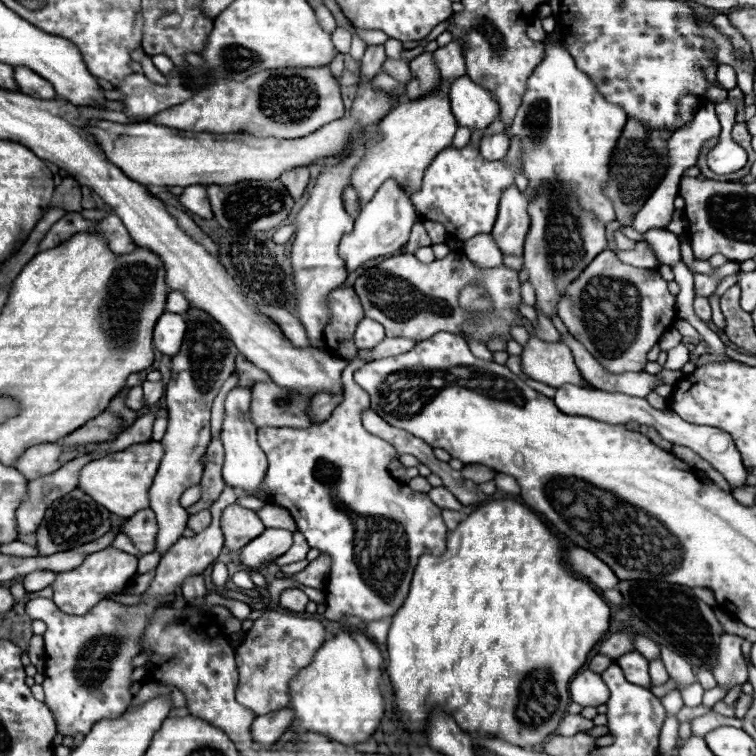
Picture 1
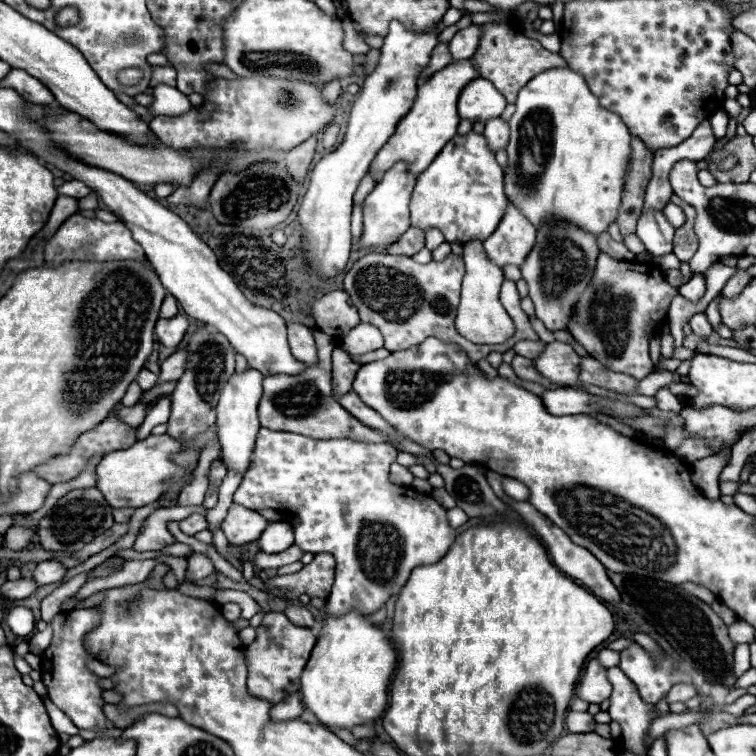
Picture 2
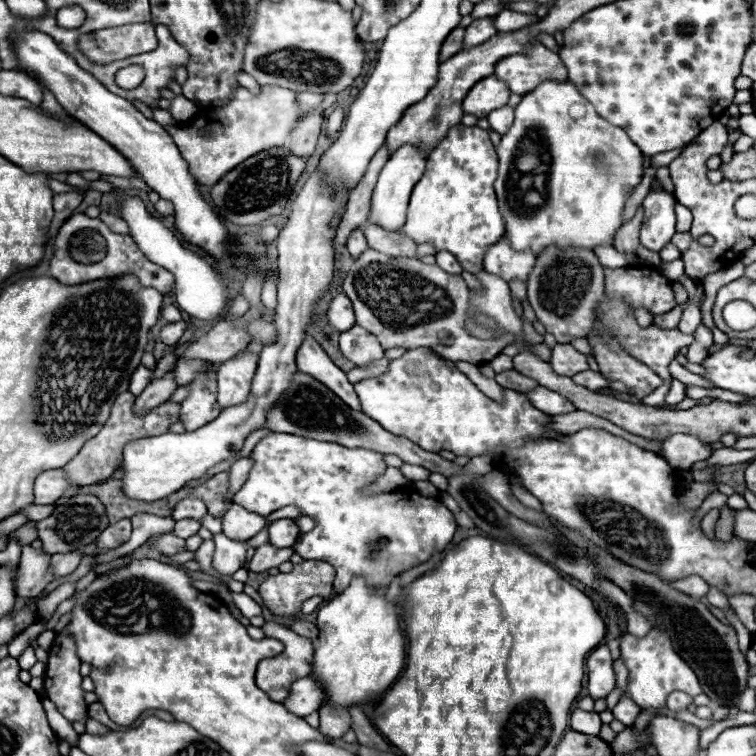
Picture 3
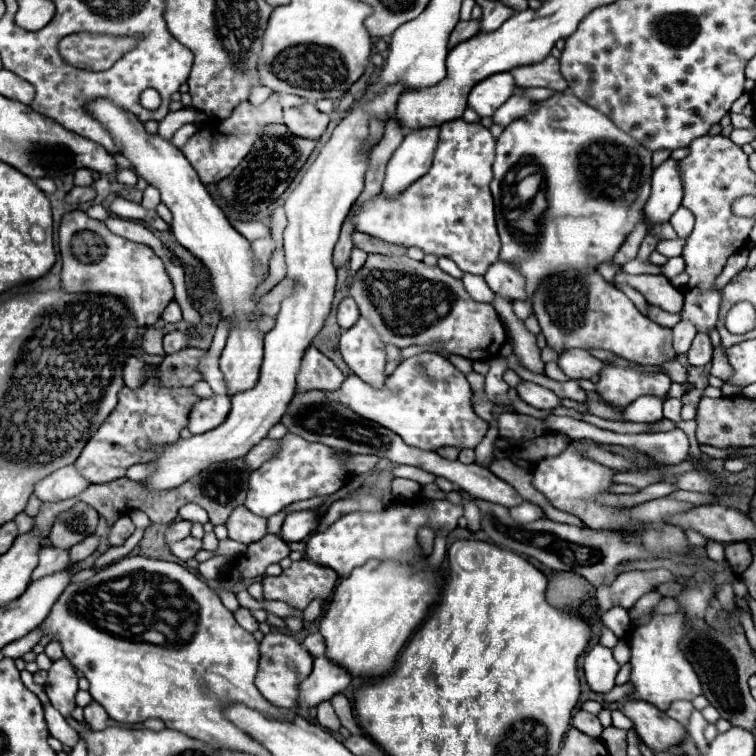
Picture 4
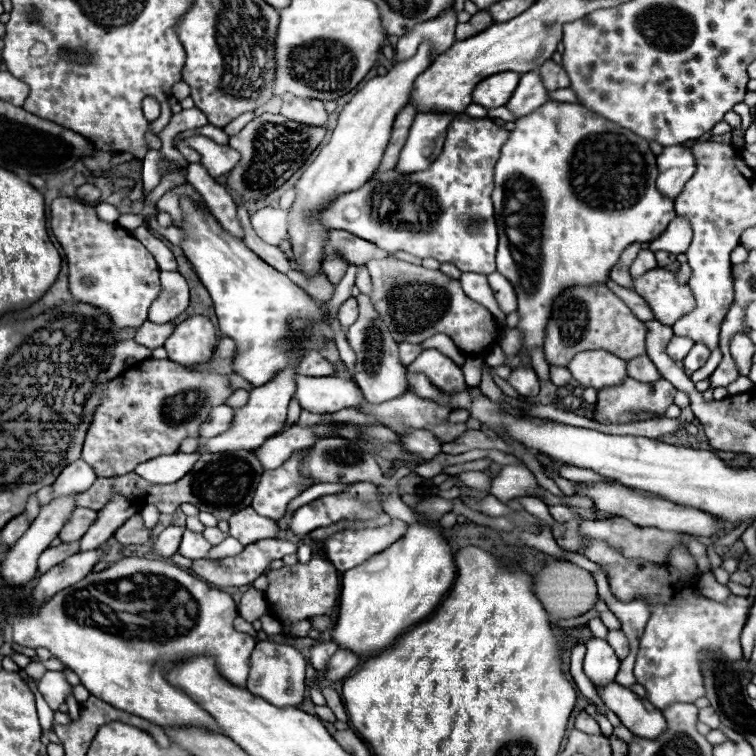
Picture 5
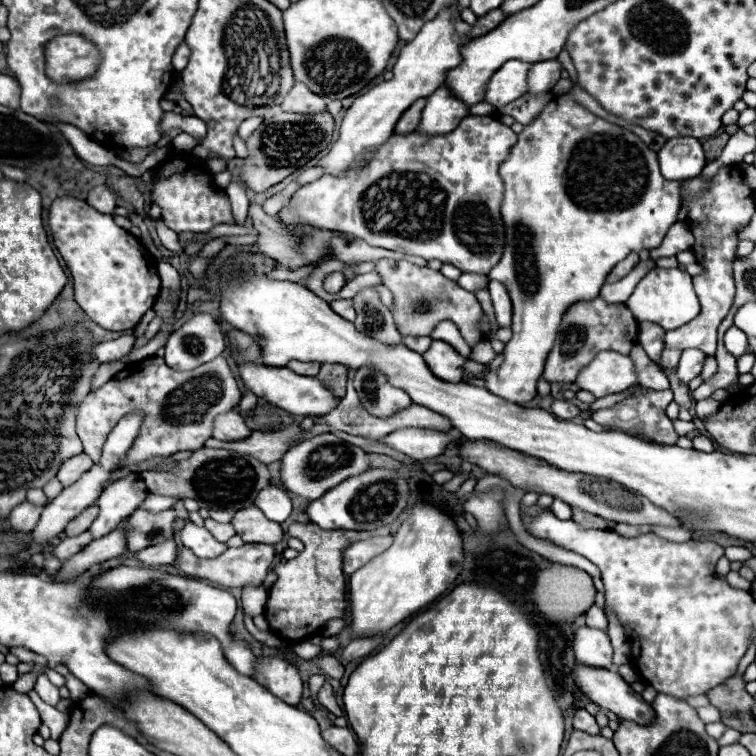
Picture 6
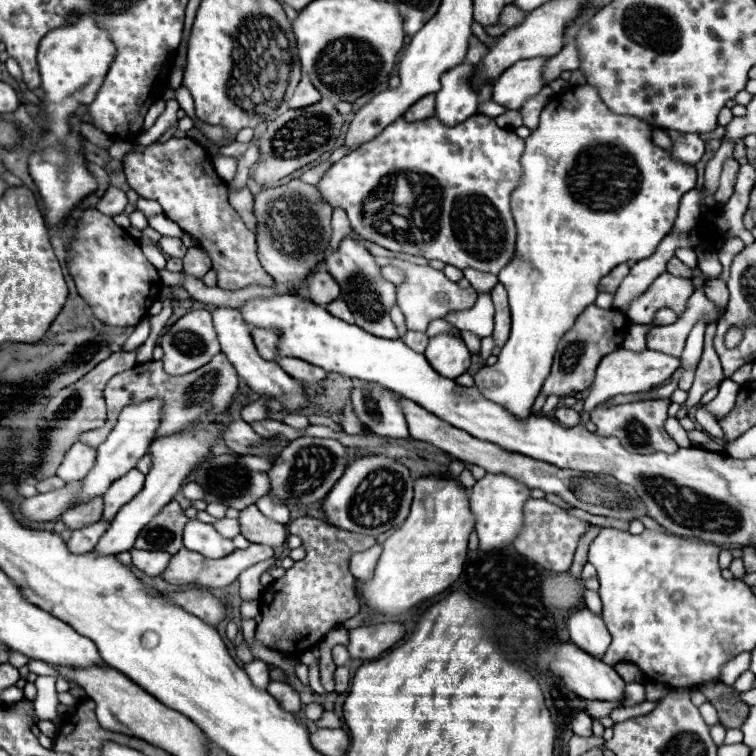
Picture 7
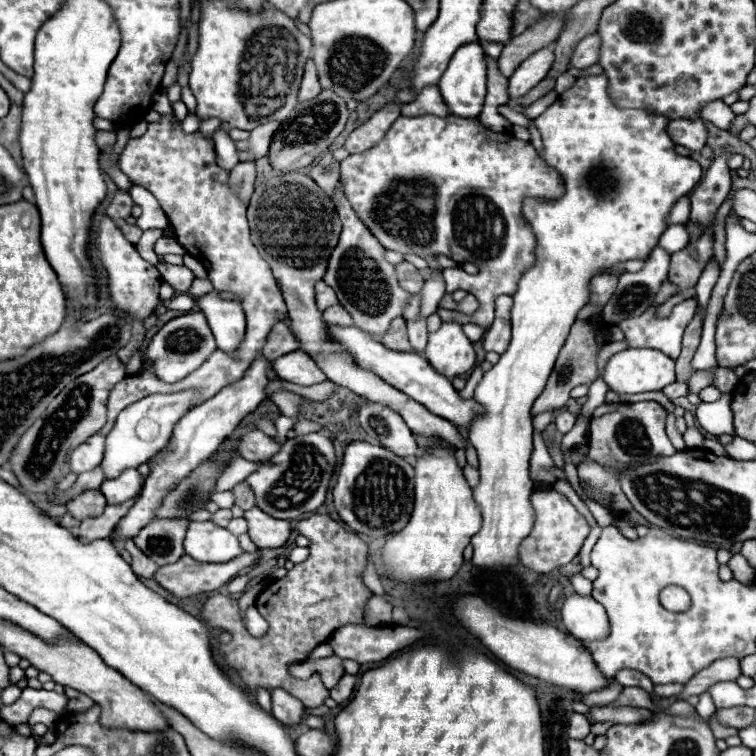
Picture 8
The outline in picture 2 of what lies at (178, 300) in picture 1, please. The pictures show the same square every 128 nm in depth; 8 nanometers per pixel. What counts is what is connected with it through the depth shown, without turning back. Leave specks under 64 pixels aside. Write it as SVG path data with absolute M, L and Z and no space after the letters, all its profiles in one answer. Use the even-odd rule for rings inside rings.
M170 294L164 298L162 302L162 310L160 310L160 318L174 318L178 314L178 302L176 298L172 298Z

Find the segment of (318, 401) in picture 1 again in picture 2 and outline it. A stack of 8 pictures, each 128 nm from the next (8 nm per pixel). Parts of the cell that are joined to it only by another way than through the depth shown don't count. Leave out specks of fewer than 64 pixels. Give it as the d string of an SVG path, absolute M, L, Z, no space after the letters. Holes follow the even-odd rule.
M336 348L332 352L332 376L336 382L336 388L334 388L336 398L340 398L340 394L346 394L352 388L358 368L360 368L360 364L346 360L346 352L342 348Z

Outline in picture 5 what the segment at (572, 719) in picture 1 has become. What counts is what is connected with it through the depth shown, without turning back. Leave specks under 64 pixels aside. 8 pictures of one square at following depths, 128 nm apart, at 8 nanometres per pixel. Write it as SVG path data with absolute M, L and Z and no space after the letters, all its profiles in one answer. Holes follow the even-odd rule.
M580 712L580 714L576 716L576 722L574 722L574 726L576 726L578 730L586 732L586 734L600 734L598 722L596 722L596 720L594 720L590 714L586 714L586 712Z

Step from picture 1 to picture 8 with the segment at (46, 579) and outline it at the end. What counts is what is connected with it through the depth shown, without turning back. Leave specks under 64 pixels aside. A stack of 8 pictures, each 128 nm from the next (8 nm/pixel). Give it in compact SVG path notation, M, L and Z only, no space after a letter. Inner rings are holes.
M124 470L124 474L104 480L100 486L100 492L106 496L108 504L118 504L124 500L130 500L142 484L142 476L136 470Z

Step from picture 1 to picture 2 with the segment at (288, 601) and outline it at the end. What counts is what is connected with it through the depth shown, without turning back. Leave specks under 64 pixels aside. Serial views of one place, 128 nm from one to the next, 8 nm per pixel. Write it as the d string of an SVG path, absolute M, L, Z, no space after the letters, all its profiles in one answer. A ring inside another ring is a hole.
M292 600L292 602L288 604L286 616L290 618L292 624L304 626L304 628L314 628L314 618L312 618L312 614L310 614L298 600Z

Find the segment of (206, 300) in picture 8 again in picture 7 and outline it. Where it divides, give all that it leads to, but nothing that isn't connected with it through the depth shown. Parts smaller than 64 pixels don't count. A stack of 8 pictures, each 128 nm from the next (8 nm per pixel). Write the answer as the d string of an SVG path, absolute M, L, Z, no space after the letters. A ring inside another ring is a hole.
M216 308L216 310L212 310L212 318L214 318L214 328L218 334L222 352L228 356L228 360L236 368L238 376L250 386L252 392L268 394L268 396L280 400L290 410L298 410L298 408L304 408L308 404L308 400L306 400L306 396L304 396L304 392L296 380L292 380L284 370L280 370L280 366L276 362L264 362L264 358L260 358L260 354L256 354L254 342L250 340L250 326L240 318L238 310Z

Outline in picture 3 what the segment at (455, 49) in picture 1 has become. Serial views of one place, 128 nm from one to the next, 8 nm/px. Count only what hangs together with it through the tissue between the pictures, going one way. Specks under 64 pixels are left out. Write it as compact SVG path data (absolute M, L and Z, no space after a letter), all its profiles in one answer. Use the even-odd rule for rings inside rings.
M488 16L488 18L478 18L474 20L468 28L466 28L466 34L464 34L464 48L472 48L472 46L478 46L482 42L486 42L488 38L492 38L496 34L496 26L494 26L494 18Z

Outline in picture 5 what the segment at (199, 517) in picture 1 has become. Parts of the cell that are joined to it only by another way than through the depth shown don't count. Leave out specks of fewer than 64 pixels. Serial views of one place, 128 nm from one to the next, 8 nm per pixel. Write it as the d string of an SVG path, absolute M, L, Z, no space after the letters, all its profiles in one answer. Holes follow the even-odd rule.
M178 526L166 528L166 530L158 536L158 540L154 542L152 552L158 554L158 556L162 556L162 558L174 556L174 554L178 552L178 544L180 544L180 540L182 540L182 534L184 534L184 528L178 528Z

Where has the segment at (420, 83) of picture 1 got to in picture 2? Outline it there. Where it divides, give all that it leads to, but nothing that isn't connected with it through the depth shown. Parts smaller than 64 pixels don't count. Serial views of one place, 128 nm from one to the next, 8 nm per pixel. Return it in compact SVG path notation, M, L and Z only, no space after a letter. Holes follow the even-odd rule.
M442 42L438 44L434 50L432 50L432 58L430 58L430 64L426 66L426 70L422 72L422 78L430 78L434 72L442 70L446 64L452 62L452 54L448 54L448 42Z

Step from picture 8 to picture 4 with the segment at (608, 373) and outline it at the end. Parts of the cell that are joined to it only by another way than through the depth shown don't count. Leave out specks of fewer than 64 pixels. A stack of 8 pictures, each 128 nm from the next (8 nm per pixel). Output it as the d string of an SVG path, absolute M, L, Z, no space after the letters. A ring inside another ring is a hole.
M678 322L672 328L672 344L676 354L686 354L690 350L694 336L696 336L696 328L690 322ZM576 348L576 350L568 350L568 352L560 354L558 366L566 376L570 376L574 380L580 380L580 378L590 380L592 376L600 374L600 370L604 368L604 362L594 358L592 354L588 354L588 350Z

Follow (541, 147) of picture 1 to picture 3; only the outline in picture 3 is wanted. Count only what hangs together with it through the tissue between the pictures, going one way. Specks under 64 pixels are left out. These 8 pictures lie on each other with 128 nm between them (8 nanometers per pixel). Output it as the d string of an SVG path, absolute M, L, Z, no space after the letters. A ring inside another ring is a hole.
M546 80L536 90L522 96L520 104L516 106L516 120L510 126L510 130L502 136L500 144L496 146L498 154L498 182L506 180L508 168L514 162L514 154L524 138L530 138L544 146L544 150L550 154L550 170L548 170L548 198L542 208L536 208L534 212L526 216L518 216L514 212L502 210L504 226L506 226L506 238L512 246L512 250L532 250L538 254L544 250L544 246L580 246L586 250L594 250L596 246L612 246L616 230L622 226L622 210L628 200L628 196L636 190L636 186L642 180L642 166L644 166L644 154L640 148L628 138L628 134L612 126L606 118L598 116L594 106L576 90L570 82L554 82Z

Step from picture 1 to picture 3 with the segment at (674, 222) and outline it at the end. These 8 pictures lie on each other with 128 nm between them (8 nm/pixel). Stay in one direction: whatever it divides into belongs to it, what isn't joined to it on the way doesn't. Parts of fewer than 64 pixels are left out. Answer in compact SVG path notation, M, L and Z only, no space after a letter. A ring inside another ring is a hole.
M676 204L676 206L674 206L674 210L676 215L676 231L690 231L693 221L692 212L690 212L686 206L682 206L682 204Z

